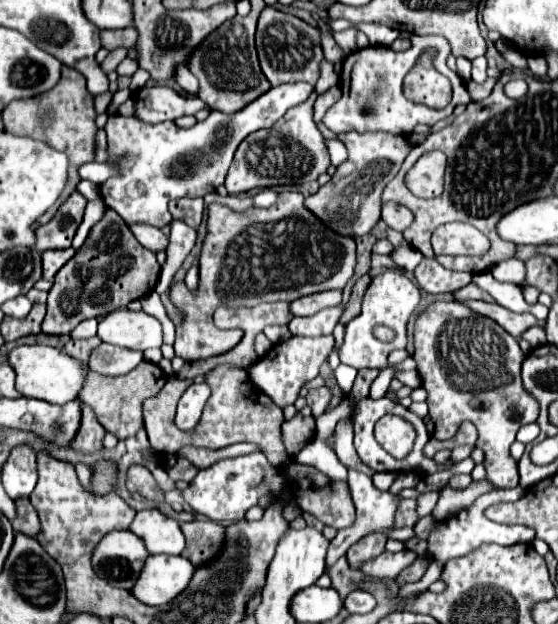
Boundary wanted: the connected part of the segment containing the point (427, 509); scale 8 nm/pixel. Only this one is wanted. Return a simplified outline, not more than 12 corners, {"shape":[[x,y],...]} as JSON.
{"shape":[[427,491],[417,497],[417,515],[423,519],[439,497],[437,491]]}

